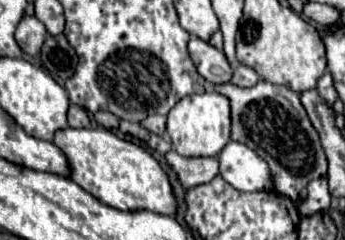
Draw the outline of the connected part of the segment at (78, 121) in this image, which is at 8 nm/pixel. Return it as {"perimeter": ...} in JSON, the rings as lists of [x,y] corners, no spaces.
{"perimeter":[[[70,105],[68,109],[68,125],[70,127],[88,127],[90,125],[90,117],[88,111],[80,105]]]}

